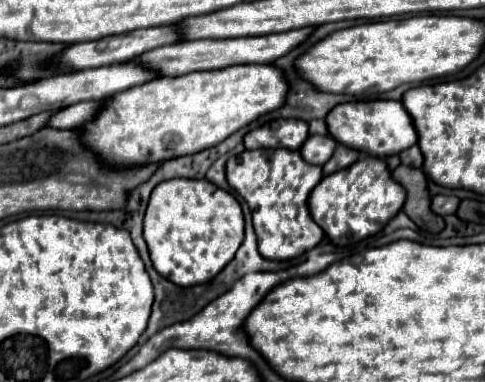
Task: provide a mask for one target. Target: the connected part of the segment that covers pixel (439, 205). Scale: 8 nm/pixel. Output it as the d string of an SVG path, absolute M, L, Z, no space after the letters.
M435 195L431 201L431 207L437 215L455 215L459 207L459 199L453 195Z

